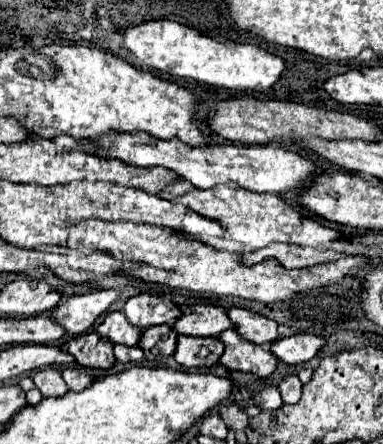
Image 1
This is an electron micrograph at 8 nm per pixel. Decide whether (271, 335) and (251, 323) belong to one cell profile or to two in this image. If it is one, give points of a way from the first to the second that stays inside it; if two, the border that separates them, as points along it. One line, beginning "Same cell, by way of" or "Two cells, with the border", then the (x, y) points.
Same cell, by way of (264, 332)

